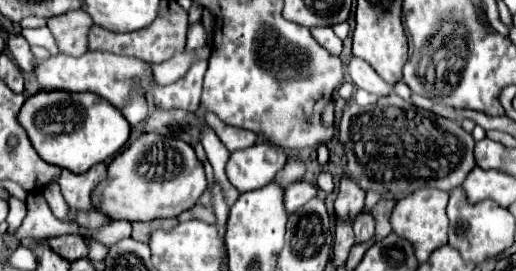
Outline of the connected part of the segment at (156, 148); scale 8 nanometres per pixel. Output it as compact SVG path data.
M156 133L140 135L108 165L108 177L94 193L96 209L110 219L150 221L158 217L176 217L192 209L208 189L204 167L194 149L176 137Z

